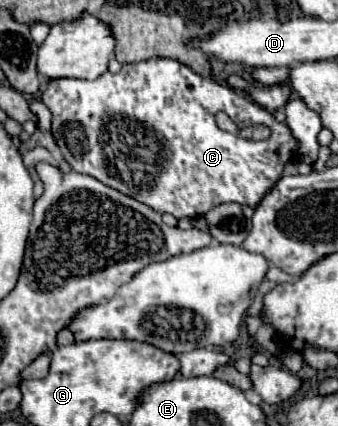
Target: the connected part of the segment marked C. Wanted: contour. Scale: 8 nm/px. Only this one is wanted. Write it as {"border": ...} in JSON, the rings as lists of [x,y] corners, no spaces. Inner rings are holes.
{"border":[[[151,58],[145,62],[123,64],[117,74],[105,72],[91,82],[59,78],[47,82],[41,94],[43,104],[53,114],[51,132],[55,142],[75,172],[89,174],[161,214],[173,214],[177,220],[203,216],[223,202],[237,202],[255,208],[281,178],[283,166],[297,160],[297,140],[291,136],[291,130],[285,124],[275,122],[265,108],[241,92],[203,78],[177,60]],[[219,110],[223,110],[237,124],[237,128],[263,124],[271,130],[271,136],[255,142],[223,132],[215,124],[215,114]]]}

